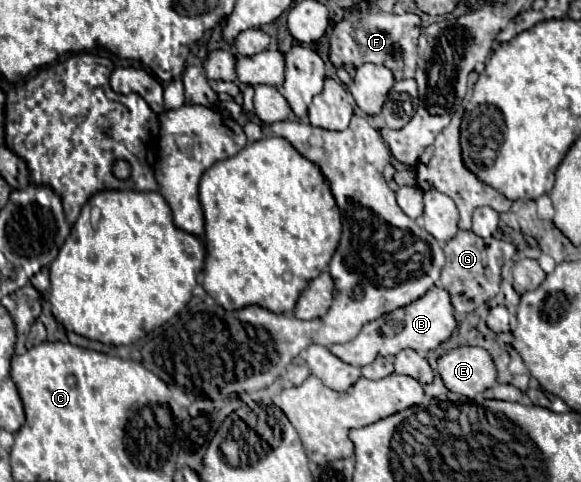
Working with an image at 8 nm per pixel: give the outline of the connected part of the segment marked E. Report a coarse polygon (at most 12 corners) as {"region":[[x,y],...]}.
{"region":[[481,347],[439,357],[445,387],[467,399],[493,387],[497,369]]}

